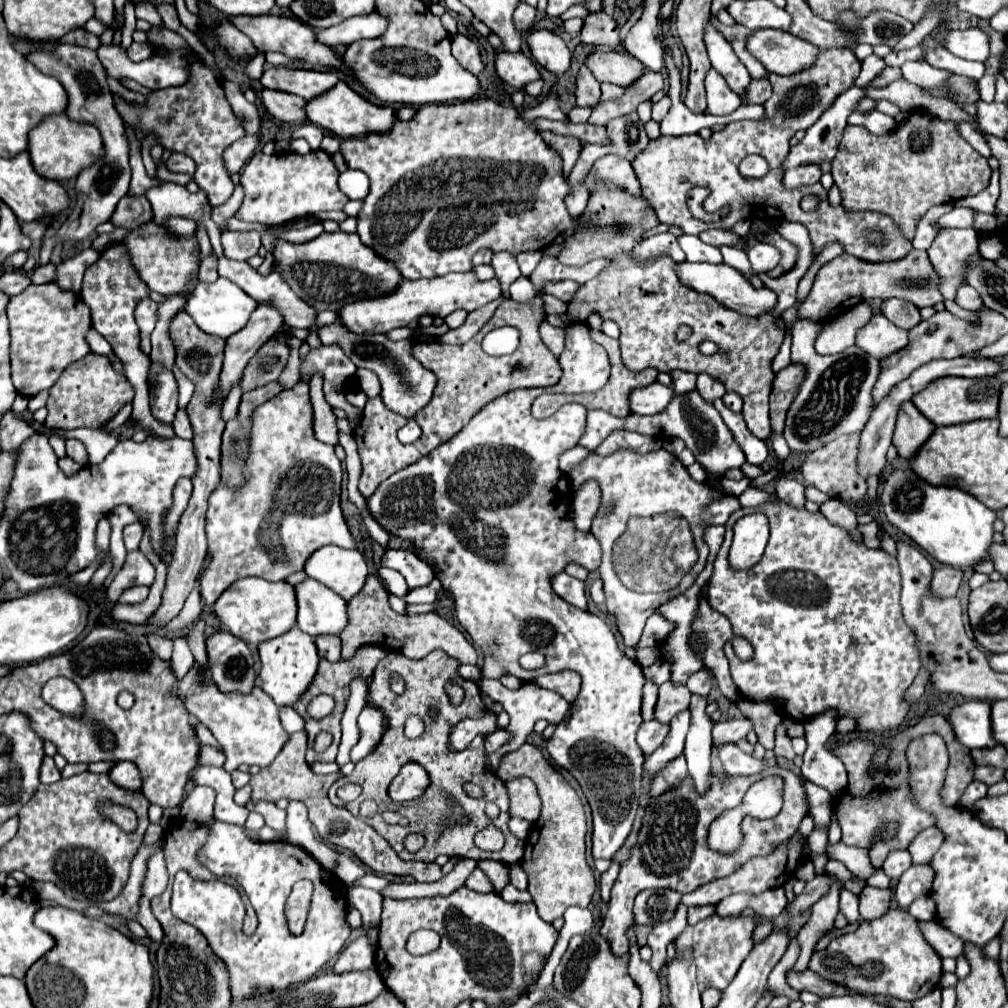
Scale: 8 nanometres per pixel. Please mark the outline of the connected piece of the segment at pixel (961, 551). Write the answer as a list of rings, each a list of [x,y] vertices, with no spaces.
[[[893,468],[881,492],[881,504],[893,526],[943,564],[967,570],[989,554],[987,546],[993,542],[993,522],[997,514],[965,490],[929,486],[917,478],[911,468]]]

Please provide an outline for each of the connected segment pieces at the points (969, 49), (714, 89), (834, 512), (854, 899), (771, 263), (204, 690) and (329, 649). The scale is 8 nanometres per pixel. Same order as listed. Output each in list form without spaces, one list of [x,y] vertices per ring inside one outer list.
[[[977,26],[969,28],[969,32],[953,32],[953,30],[941,28],[941,38],[945,38],[945,48],[961,58],[985,62],[989,57],[987,34]]]
[[[715,68],[709,70],[705,78],[705,88],[707,88],[707,112],[709,114],[725,116],[741,106],[741,98],[729,88],[725,78]]]
[[[831,498],[831,500],[821,504],[821,512],[827,516],[827,520],[831,520],[833,524],[849,530],[861,542],[861,534],[857,532],[857,516],[845,502]]]
[[[841,888],[841,904],[839,906],[851,924],[859,922],[859,896],[857,894],[849,892],[847,888]]]
[[[763,242],[753,246],[747,254],[749,254],[749,262],[751,262],[751,268],[753,268],[755,274],[769,272],[781,260],[781,252],[777,248],[773,248],[773,246],[769,246],[769,244],[763,244]]]
[[[213,682],[197,684],[195,694],[187,698],[187,710],[199,718],[223,746],[227,772],[233,772],[239,764],[255,764],[259,768],[269,766],[289,740],[289,734],[279,720],[279,706],[259,686],[255,686],[251,694],[221,694]]]
[[[319,636],[315,640],[319,648],[319,656],[329,660],[329,662],[339,662],[341,660],[341,640],[339,636]]]

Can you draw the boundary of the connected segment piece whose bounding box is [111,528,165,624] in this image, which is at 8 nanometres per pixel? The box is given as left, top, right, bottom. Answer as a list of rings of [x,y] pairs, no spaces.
[[[144,528],[143,540],[141,540],[141,552],[149,558],[149,562],[153,562],[153,566],[157,568],[157,578],[151,586],[151,592],[149,596],[145,598],[145,602],[139,602],[139,604],[117,604],[113,608],[113,618],[115,620],[123,620],[123,622],[133,622],[133,624],[141,624],[145,620],[149,620],[153,616],[153,612],[161,606],[161,594],[163,594],[163,588],[165,588],[165,564],[153,554],[151,550],[151,544],[149,544],[149,531]]]

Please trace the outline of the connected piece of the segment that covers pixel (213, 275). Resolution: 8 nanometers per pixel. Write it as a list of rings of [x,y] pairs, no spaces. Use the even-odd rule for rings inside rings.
[[[209,256],[201,260],[201,268],[199,268],[199,280],[201,282],[215,282],[219,278],[217,274],[217,256]]]

